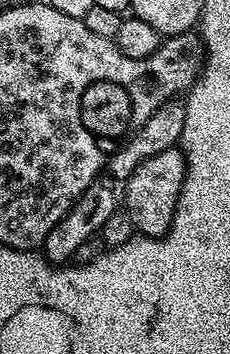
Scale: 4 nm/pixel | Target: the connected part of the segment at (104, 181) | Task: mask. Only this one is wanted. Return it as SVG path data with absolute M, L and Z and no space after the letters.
M182 100L166 101L157 111L153 111L151 118L137 132L122 142L114 153L110 154L105 169L108 174L111 172L113 176L119 177L119 181L115 177L100 175L93 183L89 183L89 187L80 195L77 203L73 203L71 210L63 216L61 223L57 227L53 227L53 231L49 231L49 235L43 240L41 246L43 256L52 263L70 262L75 256L77 247L80 247L90 237L102 234L105 219L109 219L109 215L116 213L121 205L120 179L133 175L133 171L137 171L137 167L141 163L145 163L145 159L166 149L176 148L183 140L184 131L185 104Z

